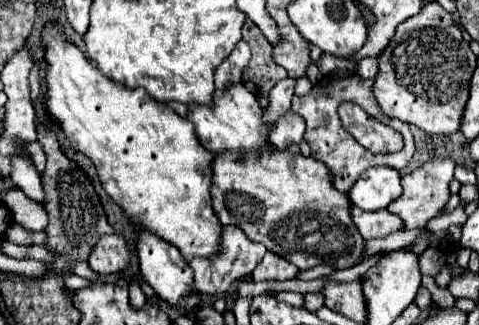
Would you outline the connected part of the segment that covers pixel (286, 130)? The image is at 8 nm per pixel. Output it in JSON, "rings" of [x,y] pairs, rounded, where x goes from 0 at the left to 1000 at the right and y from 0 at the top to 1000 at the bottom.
{"rings":[[[603,345],[562,412],[562,437],[574,455],[599,455],[603,443],[624,443],[637,412],[637,375],[628,357]]]}

